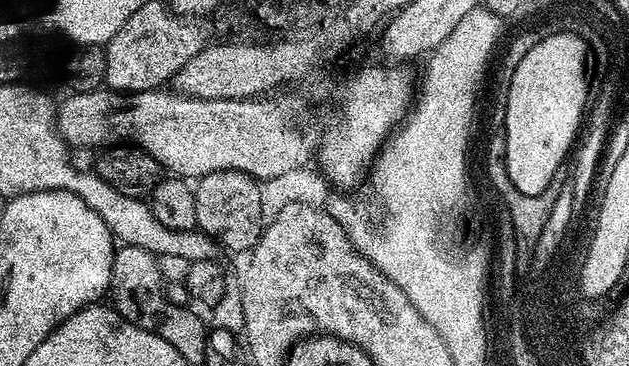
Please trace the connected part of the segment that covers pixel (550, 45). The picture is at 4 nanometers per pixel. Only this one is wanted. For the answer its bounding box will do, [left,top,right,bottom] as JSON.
[504,31,588,195]

